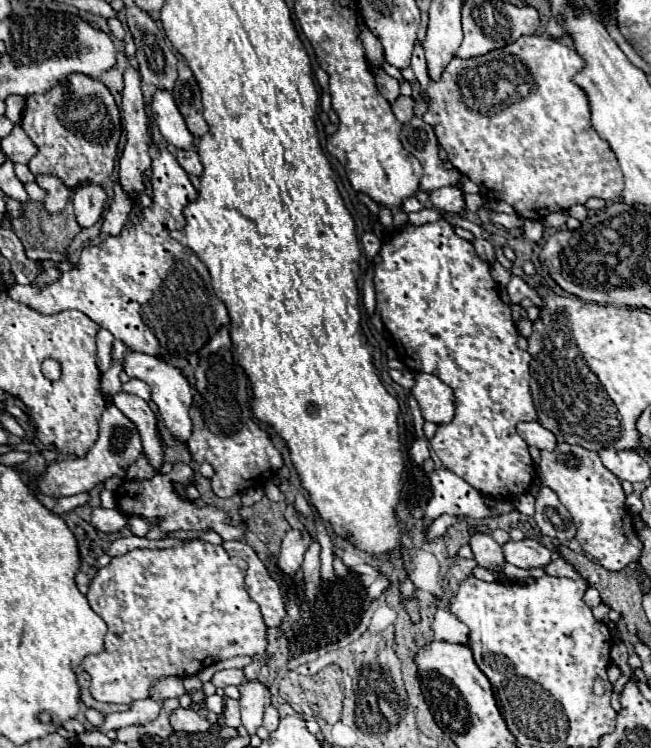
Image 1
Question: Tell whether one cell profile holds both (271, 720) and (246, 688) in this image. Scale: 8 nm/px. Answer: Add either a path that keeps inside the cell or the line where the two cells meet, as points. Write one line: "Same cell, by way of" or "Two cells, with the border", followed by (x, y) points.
Two cells, with the border (262, 726), (264, 712), (266, 706), (269, 703)

